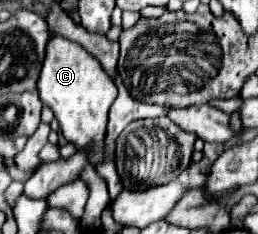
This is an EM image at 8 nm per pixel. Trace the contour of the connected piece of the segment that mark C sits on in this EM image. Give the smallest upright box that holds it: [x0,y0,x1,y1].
[36,34,118,166]

